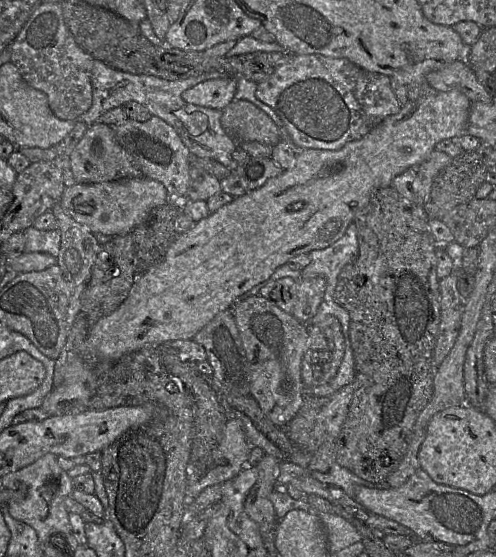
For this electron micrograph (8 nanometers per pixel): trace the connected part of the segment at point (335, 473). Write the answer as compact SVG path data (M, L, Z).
M335 462L326 473L319 471L312 471L310 473L314 479L341 489L347 496L352 499L355 499L356 486L365 486L372 489L388 488L386 481L369 482L367 480L359 478L348 469L340 466L337 462Z

